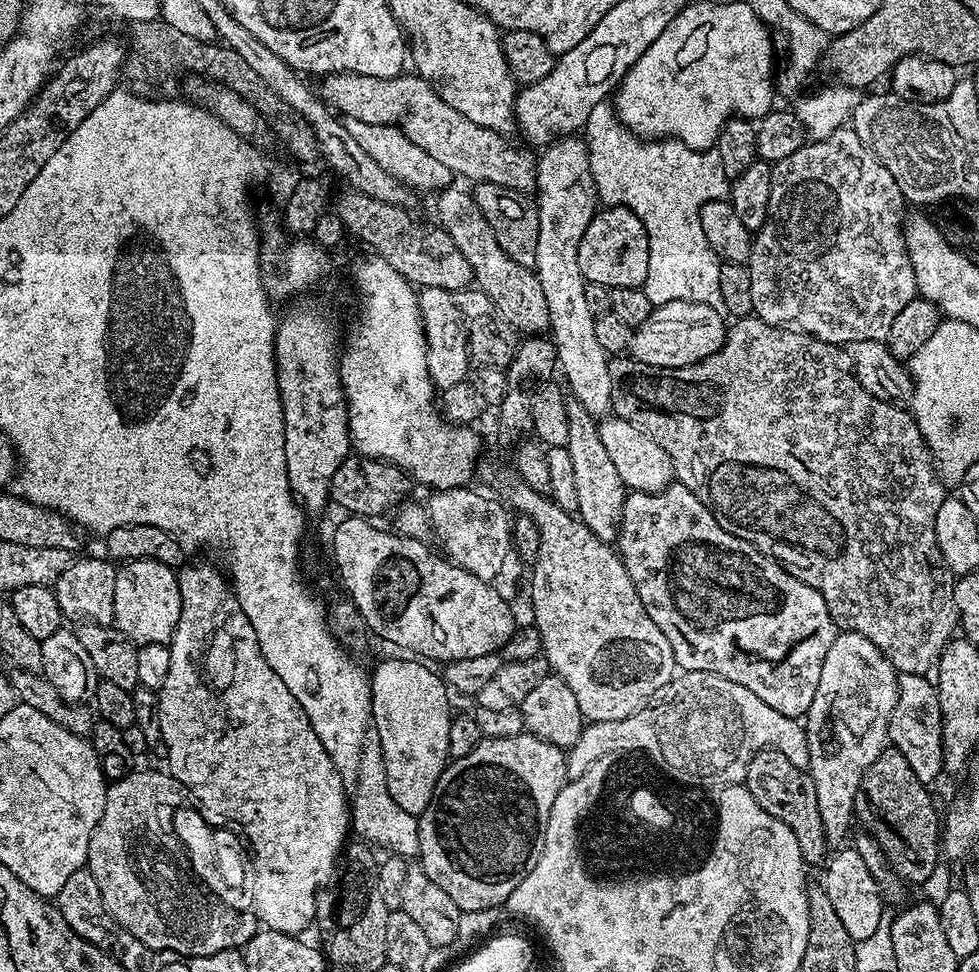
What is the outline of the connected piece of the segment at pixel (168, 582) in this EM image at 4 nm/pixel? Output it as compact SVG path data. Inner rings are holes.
M130 560L117 571L114 582L114 626L129 640L143 644L168 644L182 610L180 578L173 569L153 560Z

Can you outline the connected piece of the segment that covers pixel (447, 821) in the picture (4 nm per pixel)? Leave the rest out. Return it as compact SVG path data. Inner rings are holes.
M521 734L510 738L482 739L478 742L478 746L474 746L474 750L470 750L470 754L466 754L466 758L452 760L444 769L440 781L436 783L436 795L432 797L428 809L418 818L420 822L418 863L424 869L426 878L430 878L430 882L434 882L434 886L440 887L453 900L454 906L460 908L461 912L500 908L507 905L510 894L514 894L514 890L518 890L518 882L522 882L522 878L526 878L526 874L530 874L530 870L534 870L534 866L542 854L546 822L550 818L550 806L554 806L554 798L558 798L561 788L566 783L565 761L565 753L558 746L545 740L539 740L531 734Z

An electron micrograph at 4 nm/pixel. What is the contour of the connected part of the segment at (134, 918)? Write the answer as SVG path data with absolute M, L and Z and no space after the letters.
M133 770L121 780L111 781L104 789L104 809L90 834L88 842L88 873L98 882L98 890L102 894L102 902L106 910L120 927L126 929L145 949L152 949L156 954L168 952L178 956L209 956L231 948L240 950L250 942L250 938L258 931L255 911L231 908L216 910L208 916L198 918L188 912L182 914L170 900L170 866L172 856L188 856L182 846L178 834L174 834L173 811L181 807L182 789L179 782L167 771L139 772Z

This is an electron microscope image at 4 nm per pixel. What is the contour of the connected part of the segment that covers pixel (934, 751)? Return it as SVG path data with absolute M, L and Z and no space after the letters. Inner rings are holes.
M928 676L899 677L900 698L894 708L894 714L888 723L888 739L891 747L903 754L910 766L925 786L931 785L931 780L941 779L940 771L945 771L944 765L944 715L940 709L940 694L935 683Z

